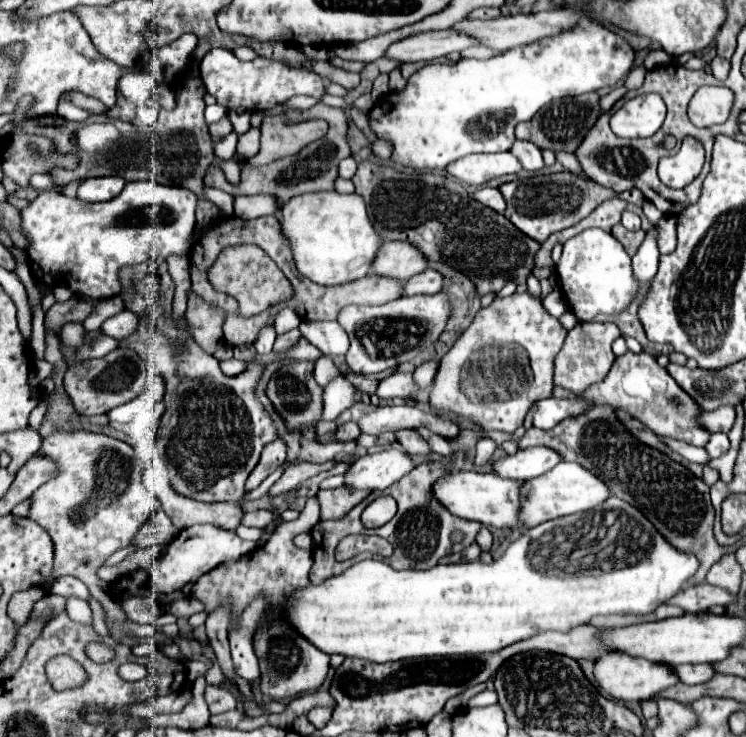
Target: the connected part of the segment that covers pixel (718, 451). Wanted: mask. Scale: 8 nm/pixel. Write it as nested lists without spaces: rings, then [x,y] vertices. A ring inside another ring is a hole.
[[[712,434],[710,440],[708,440],[708,444],[704,446],[704,450],[706,450],[706,454],[708,454],[710,458],[722,456],[728,448],[730,448],[730,442],[728,442],[726,434]]]

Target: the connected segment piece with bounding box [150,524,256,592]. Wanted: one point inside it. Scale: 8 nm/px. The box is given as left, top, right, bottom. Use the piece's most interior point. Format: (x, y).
(198, 549)

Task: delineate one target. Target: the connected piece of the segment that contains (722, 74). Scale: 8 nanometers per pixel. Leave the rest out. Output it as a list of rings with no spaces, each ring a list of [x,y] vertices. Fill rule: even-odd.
[[[716,56],[716,58],[710,62],[710,66],[712,66],[712,74],[714,74],[714,78],[716,78],[716,80],[724,82],[724,80],[728,78],[728,72],[730,72],[730,62],[720,60],[720,58]]]

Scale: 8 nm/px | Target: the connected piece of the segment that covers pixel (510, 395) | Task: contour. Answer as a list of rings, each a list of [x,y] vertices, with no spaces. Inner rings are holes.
[[[528,292],[494,300],[474,316],[470,328],[442,356],[430,390],[430,408],[464,416],[484,432],[500,430],[512,434],[522,426],[534,402],[552,396],[554,358],[566,334],[560,322]],[[494,358],[498,364],[486,364]]]

